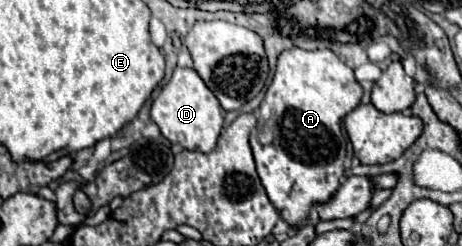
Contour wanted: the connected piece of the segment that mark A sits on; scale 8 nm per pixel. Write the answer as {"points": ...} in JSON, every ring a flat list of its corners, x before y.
{"points":[[287,49,279,55,273,81,259,105,261,123,251,131,249,141,261,183,271,203,289,225,297,225,307,217,313,203,323,203,337,191,339,179,345,173,345,167,349,167,341,121,359,105,361,95,363,89,355,81,353,69,349,69,331,49]]}

